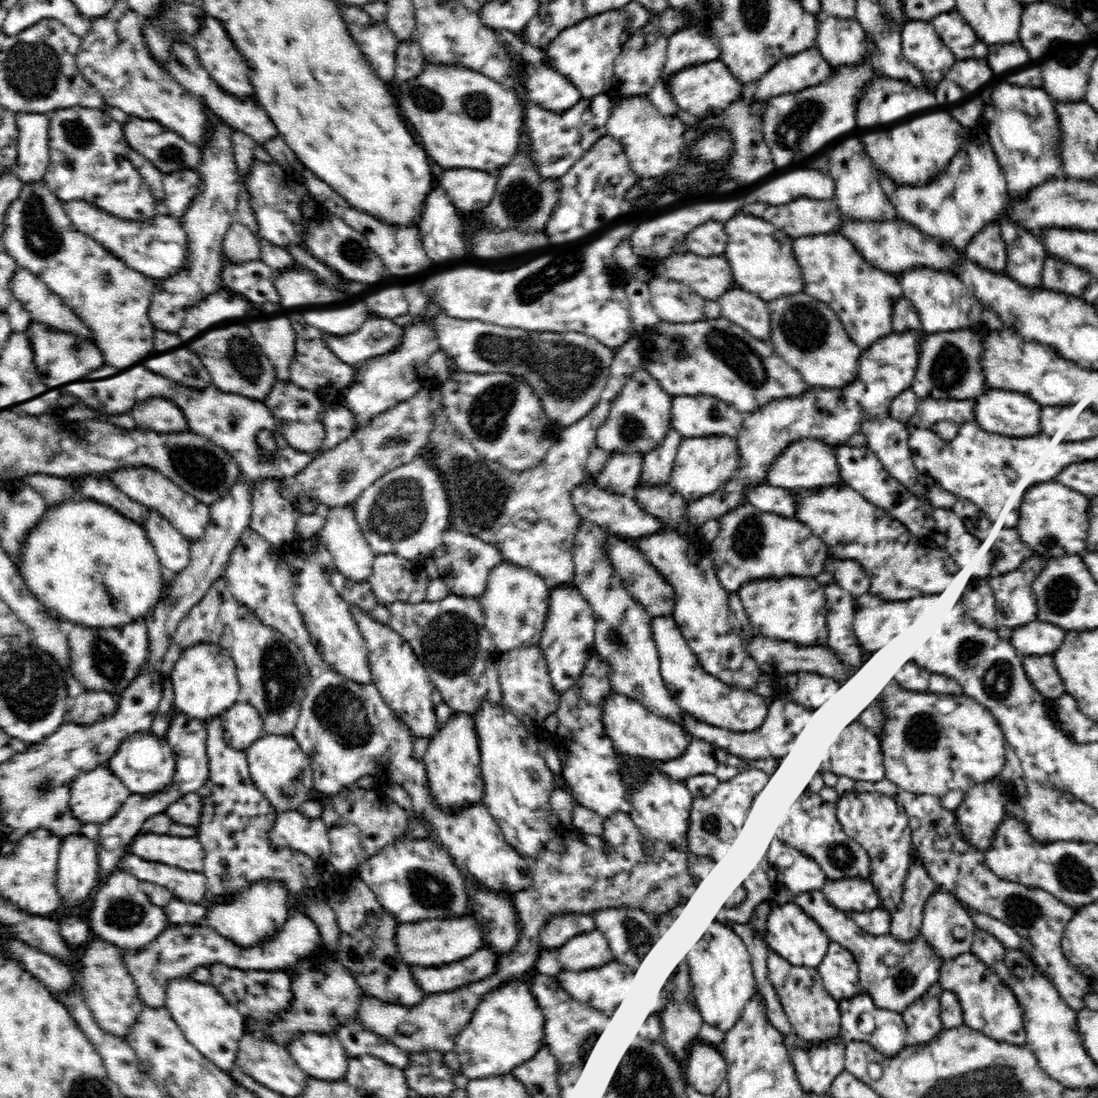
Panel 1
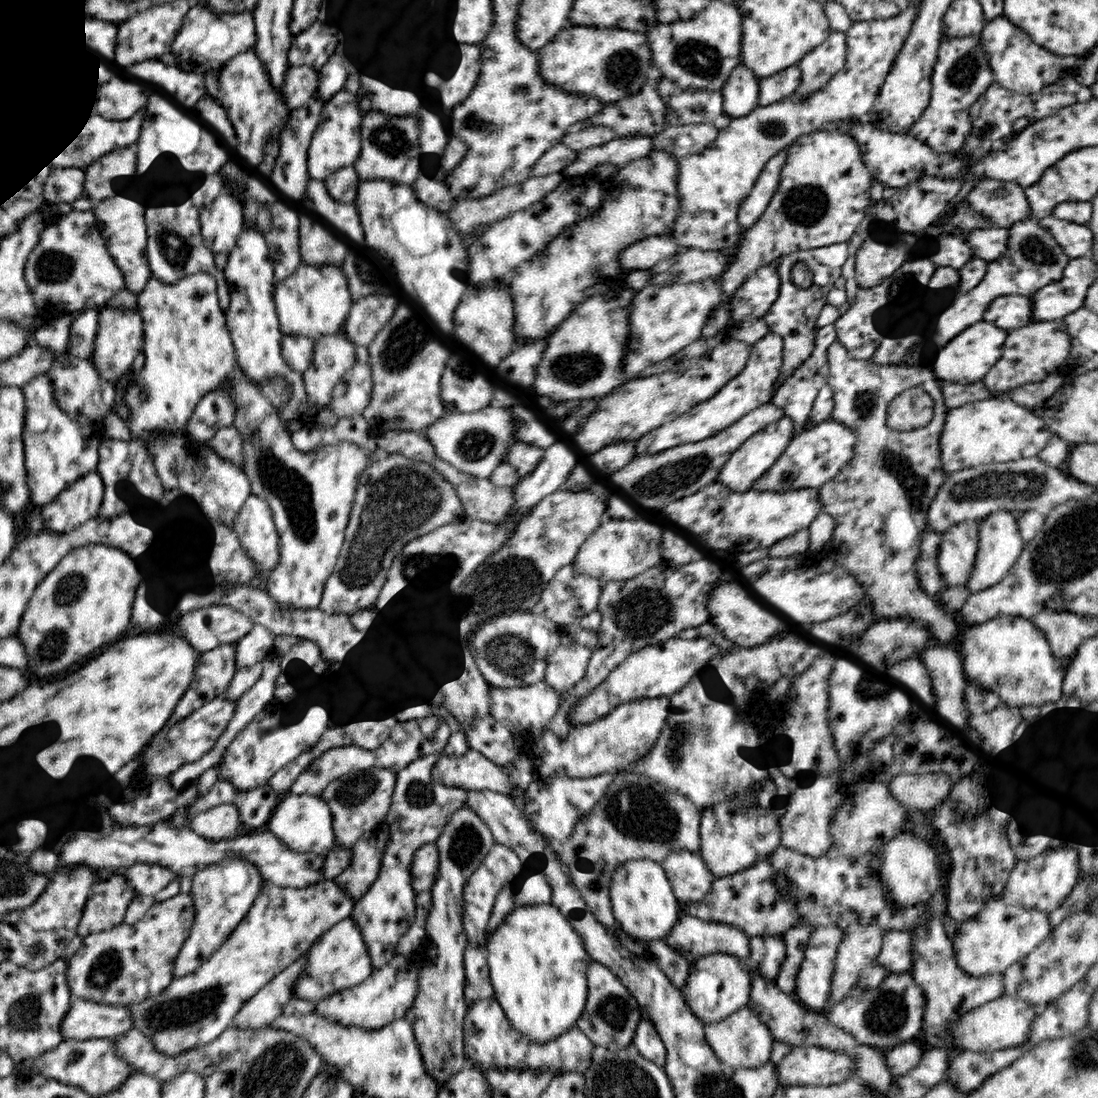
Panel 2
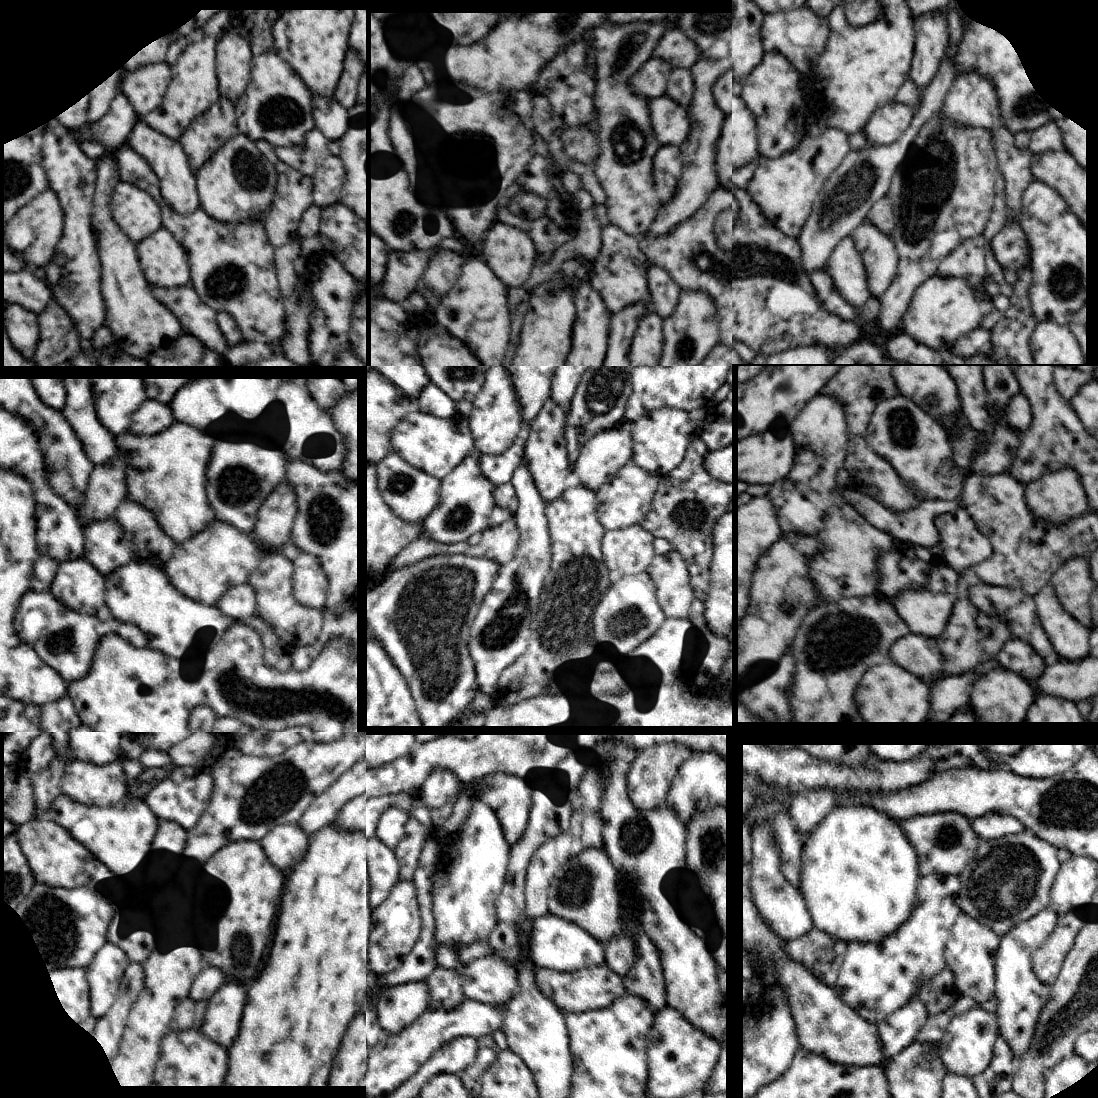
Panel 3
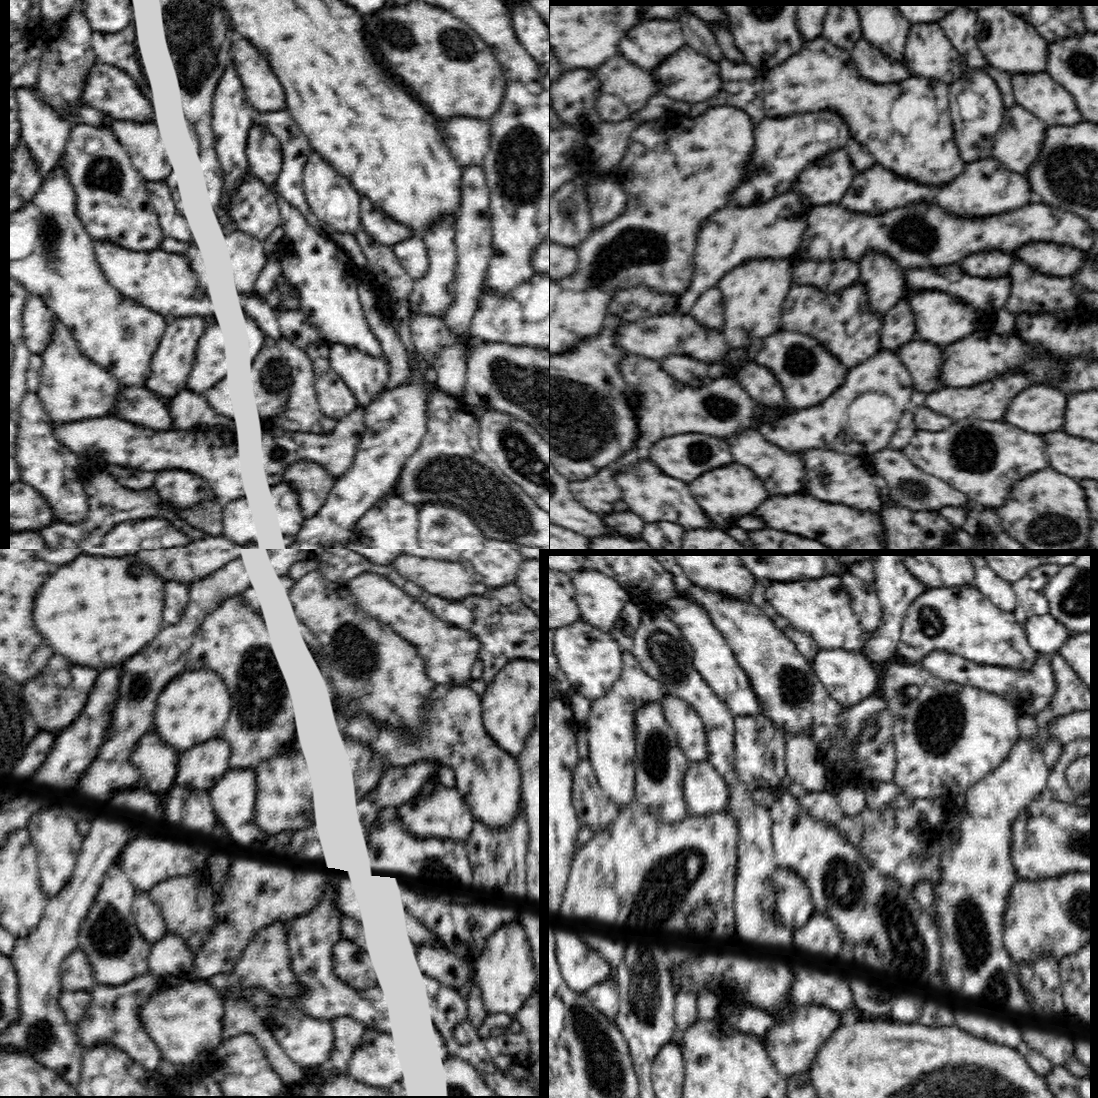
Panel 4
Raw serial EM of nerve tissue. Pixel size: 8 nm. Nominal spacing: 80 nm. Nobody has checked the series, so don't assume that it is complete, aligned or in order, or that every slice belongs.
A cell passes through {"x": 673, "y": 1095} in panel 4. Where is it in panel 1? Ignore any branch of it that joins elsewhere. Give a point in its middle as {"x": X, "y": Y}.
{"x": 706, "y": 1069}

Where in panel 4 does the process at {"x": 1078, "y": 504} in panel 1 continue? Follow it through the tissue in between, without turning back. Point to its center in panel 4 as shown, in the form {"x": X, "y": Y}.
{"x": 1047, "y": 515}

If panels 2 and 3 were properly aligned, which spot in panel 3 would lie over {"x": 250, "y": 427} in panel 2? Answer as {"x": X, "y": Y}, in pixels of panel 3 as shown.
{"x": 239, "y": 695}

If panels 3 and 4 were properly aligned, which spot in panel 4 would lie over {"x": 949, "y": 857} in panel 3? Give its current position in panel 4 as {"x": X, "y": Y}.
{"x": 45, "y": 690}

